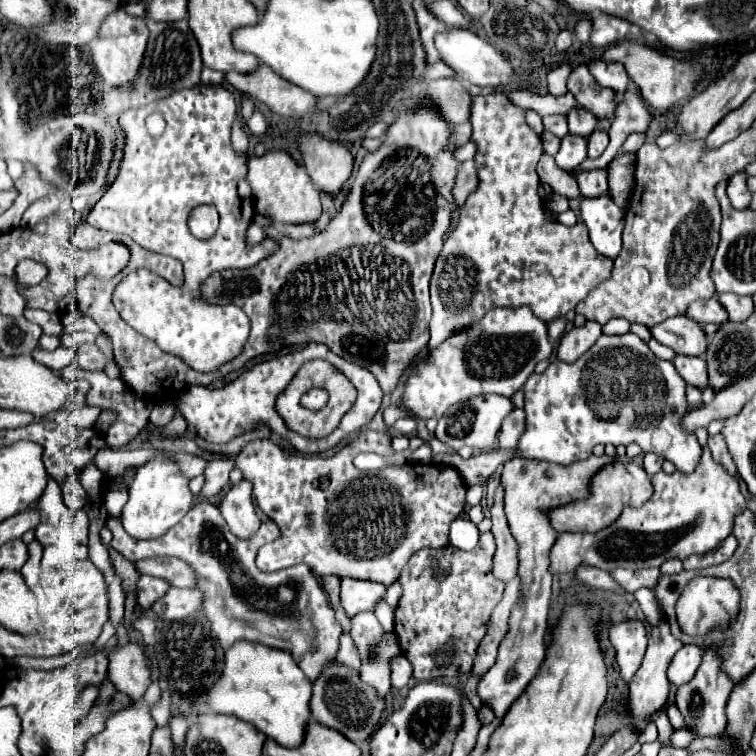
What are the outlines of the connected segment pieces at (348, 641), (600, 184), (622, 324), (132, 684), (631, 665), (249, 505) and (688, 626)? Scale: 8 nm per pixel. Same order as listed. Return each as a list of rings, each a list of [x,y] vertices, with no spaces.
[[[342,633],[340,635],[340,649],[338,649],[338,655],[336,659],[352,669],[360,669],[360,655],[356,651],[356,645],[352,643],[352,637],[350,633]]]
[[[604,169],[580,171],[576,175],[576,181],[580,185],[582,197],[600,197],[608,193],[608,175]]]
[[[610,319],[602,327],[602,333],[606,333],[606,335],[622,335],[622,333],[628,333],[628,329],[630,329],[628,321],[624,321],[624,319]]]
[[[128,643],[124,647],[104,647],[102,651],[108,657],[108,675],[116,689],[128,693],[132,699],[142,699],[150,683],[150,671],[142,647],[138,643]]]
[[[624,619],[620,623],[610,625],[608,639],[612,647],[616,649],[616,661],[620,665],[620,673],[624,681],[630,681],[634,673],[638,671],[646,643],[648,643],[648,631],[646,625],[640,619]]]
[[[246,479],[232,485],[232,489],[222,497],[220,511],[230,531],[240,539],[248,539],[260,527],[260,517],[256,515],[252,501],[252,483]]]
[[[692,579],[688,587],[682,591],[678,603],[676,603],[676,615],[682,631],[690,635],[702,635],[714,625],[728,625],[738,613],[738,603],[740,603],[740,593],[734,587],[730,579]]]

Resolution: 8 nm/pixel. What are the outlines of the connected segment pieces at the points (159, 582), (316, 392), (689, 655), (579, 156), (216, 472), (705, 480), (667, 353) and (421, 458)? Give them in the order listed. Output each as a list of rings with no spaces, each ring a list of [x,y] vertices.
[[[142,575],[136,583],[136,597],[138,597],[138,605],[142,609],[150,609],[152,603],[156,599],[160,599],[164,595],[164,591],[170,589],[170,583],[164,579],[156,579],[150,575]]]
[[[312,389],[302,397],[302,405],[306,409],[320,409],[326,405],[326,401],[328,401],[328,393],[322,389]]]
[[[684,645],[672,659],[670,667],[668,667],[668,679],[680,687],[684,683],[688,683],[698,665],[700,665],[700,659],[702,659],[702,649],[698,645]]]
[[[566,135],[562,139],[562,147],[556,155],[556,165],[566,171],[572,173],[576,171],[576,167],[586,159],[586,139],[578,137],[578,135]]]
[[[220,457],[208,463],[206,467],[206,485],[200,491],[200,497],[210,499],[222,491],[222,487],[228,483],[228,473],[234,469],[234,457]]]
[[[702,447],[702,459],[696,465],[696,471],[682,475],[682,471],[674,471],[672,475],[660,471],[652,477],[654,495],[642,507],[624,507],[620,519],[616,523],[604,527],[598,533],[560,533],[552,551],[550,551],[550,571],[552,575],[576,573],[578,567],[598,567],[604,571],[612,571],[616,567],[624,569],[644,569],[644,567],[660,567],[666,559],[678,557],[686,559],[692,553],[708,553],[716,545],[720,545],[732,533],[734,515],[746,509],[744,495],[740,493],[739,482],[732,477],[720,463],[716,463],[710,455],[708,447]]]
[[[650,339],[650,341],[648,341],[648,347],[650,347],[650,351],[652,351],[656,357],[660,357],[660,359],[672,361],[674,355],[676,355],[672,349],[668,349],[666,345],[660,345],[656,339]]]
[[[428,445],[418,447],[418,449],[414,451],[414,455],[412,455],[412,461],[414,461],[414,463],[424,463],[424,465],[432,463],[432,451],[430,451],[430,447],[428,447]]]

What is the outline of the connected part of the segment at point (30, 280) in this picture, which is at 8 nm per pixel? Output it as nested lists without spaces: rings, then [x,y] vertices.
[[[20,261],[16,267],[16,275],[20,283],[26,283],[26,285],[38,285],[46,277],[46,273],[48,269],[36,261]]]

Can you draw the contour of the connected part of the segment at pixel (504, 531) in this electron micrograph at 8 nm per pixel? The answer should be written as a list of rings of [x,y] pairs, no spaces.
[[[498,487],[494,493],[494,505],[490,507],[492,533],[496,539],[494,555],[494,575],[502,581],[510,581],[516,575],[516,539],[508,529],[508,519],[504,515],[504,489]]]

